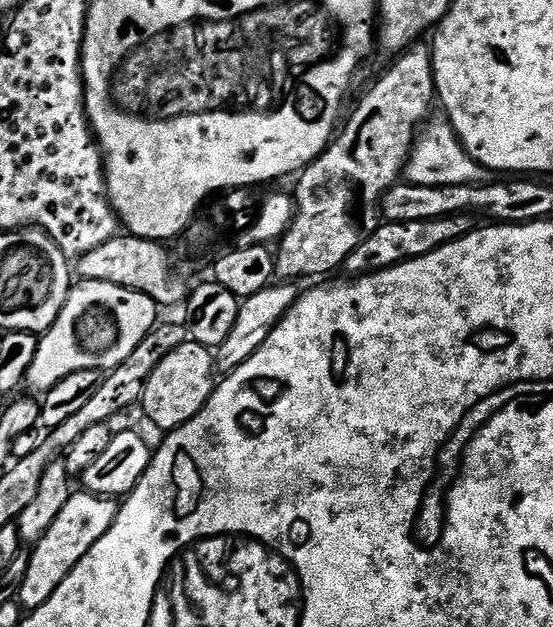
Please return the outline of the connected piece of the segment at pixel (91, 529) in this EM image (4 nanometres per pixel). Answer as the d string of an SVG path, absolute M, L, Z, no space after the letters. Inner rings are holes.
M85 489L79 492L79 495L78 492L71 494L68 505L60 509L48 533L44 533L44 537L33 544L28 573L24 573L24 581L16 588L17 602L23 608L33 609L44 605L44 601L48 601L48 597L56 593L60 581L64 581L64 577L68 577L68 573L76 569L84 553L88 553L88 549L92 549L92 545L96 545L96 541L100 541L100 537L104 537L104 533L108 533L108 529L116 521L120 506L117 498L92 495Z

